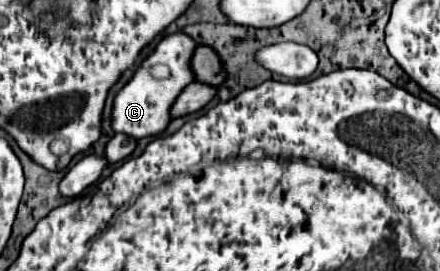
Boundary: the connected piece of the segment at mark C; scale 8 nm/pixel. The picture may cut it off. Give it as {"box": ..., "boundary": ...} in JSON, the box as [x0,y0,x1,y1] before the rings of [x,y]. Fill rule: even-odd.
{"box":[112,33,196,139],"boundary":[[[174,33],[160,41],[158,49],[144,61],[144,65],[134,73],[130,83],[120,89],[114,101],[114,117],[112,127],[116,133],[126,133],[134,139],[152,137],[162,133],[170,123],[170,107],[182,89],[192,83],[192,71],[188,71],[188,59],[192,59],[192,51],[196,49],[196,41],[190,35]],[[160,67],[160,77],[154,75],[154,69]]]}

